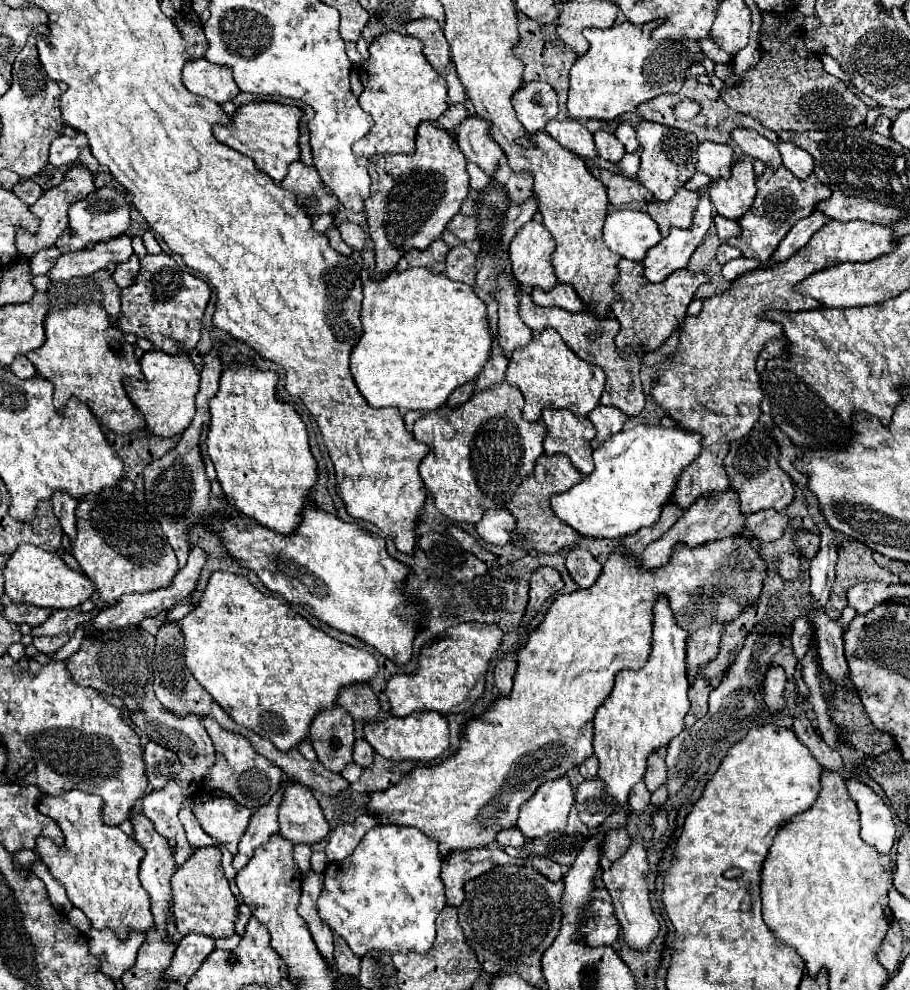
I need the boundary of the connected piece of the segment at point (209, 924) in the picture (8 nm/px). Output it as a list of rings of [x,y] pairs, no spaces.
[[[207,846],[207,848],[195,850],[193,856],[173,874],[171,886],[173,886],[175,924],[181,936],[197,932],[197,934],[207,934],[217,940],[217,938],[231,938],[235,934],[239,902],[233,896],[229,882],[223,874],[219,848]]]

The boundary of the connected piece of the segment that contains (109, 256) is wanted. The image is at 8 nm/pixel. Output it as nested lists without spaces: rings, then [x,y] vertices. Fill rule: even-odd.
[[[123,234],[115,240],[109,240],[105,244],[95,244],[91,248],[63,254],[57,258],[55,266],[47,272],[51,282],[53,280],[69,280],[75,276],[89,276],[97,270],[107,268],[109,264],[123,264],[123,260],[129,260],[133,254],[131,248],[131,236]]]

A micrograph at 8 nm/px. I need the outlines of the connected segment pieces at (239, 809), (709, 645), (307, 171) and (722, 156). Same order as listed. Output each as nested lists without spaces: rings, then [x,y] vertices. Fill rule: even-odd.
[[[219,796],[217,800],[195,808],[195,816],[201,828],[209,836],[217,838],[233,856],[237,852],[241,836],[247,830],[251,814],[253,814],[251,808],[239,804],[231,796]]]
[[[713,624],[711,628],[697,630],[687,640],[687,674],[697,676],[703,672],[711,660],[715,660],[719,652],[719,638],[723,634],[723,626]]]
[[[301,160],[291,164],[289,174],[281,182],[281,186],[285,190],[291,190],[297,196],[297,204],[307,216],[331,214],[339,206],[337,196],[331,196],[325,190],[323,180],[317,174],[317,170],[313,166],[303,164]]]
[[[701,142],[697,148],[699,160],[697,170],[711,176],[711,180],[727,178],[733,166],[733,148],[729,144],[715,144],[715,142]]]

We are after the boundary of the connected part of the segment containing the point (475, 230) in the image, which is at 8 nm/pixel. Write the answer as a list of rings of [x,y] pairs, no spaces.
[[[457,214],[451,224],[447,224],[447,228],[461,240],[469,242],[469,240],[477,240],[479,238],[479,224],[477,224],[477,218],[475,216],[463,216],[463,214]]]

